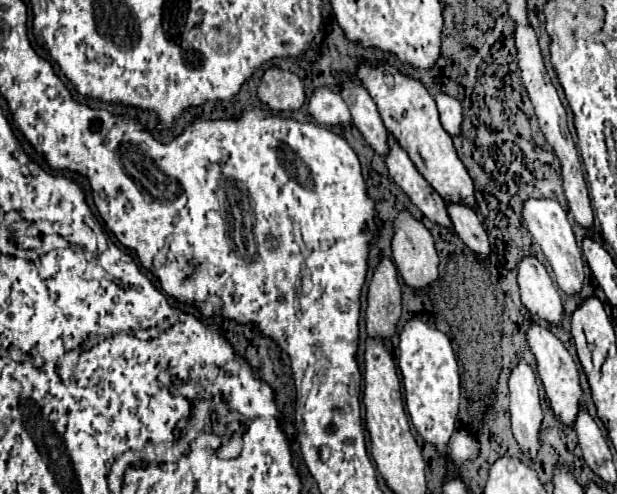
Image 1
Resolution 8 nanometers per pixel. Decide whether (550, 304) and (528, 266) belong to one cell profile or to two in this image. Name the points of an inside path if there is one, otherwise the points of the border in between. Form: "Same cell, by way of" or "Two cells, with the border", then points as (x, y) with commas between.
Same cell, by way of (534, 287)

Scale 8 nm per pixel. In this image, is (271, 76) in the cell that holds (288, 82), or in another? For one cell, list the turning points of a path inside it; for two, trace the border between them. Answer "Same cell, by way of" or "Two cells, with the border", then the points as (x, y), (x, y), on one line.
Same cell, by way of (278, 83)

